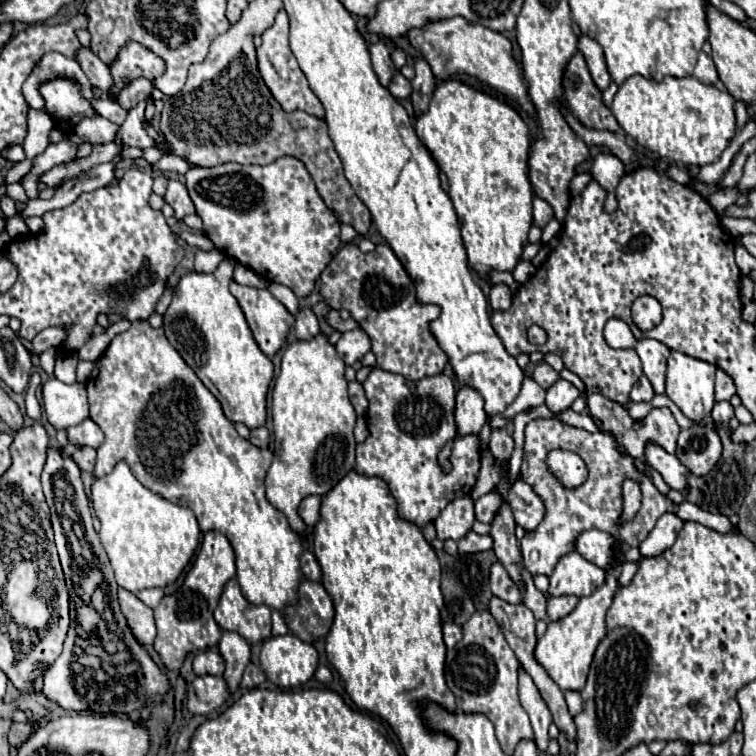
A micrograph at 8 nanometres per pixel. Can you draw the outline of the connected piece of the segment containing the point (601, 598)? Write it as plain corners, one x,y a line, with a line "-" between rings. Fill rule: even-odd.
617,543
615,547
615,557
611,567
607,569
605,575
605,583
589,597
581,597
577,607
563,619
549,623
545,635
537,641
535,647
535,659
547,669
547,673
551,675
551,679
561,687
561,691
573,689
573,691
581,691
585,687
585,679
589,673
589,665
593,661
595,649
601,643
601,639
605,639
605,613
613,603
613,595
617,593
619,587
619,575
621,575
621,565
623,565
623,549
621,543

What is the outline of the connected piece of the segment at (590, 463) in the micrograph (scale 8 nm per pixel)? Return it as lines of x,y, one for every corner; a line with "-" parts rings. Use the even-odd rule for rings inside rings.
533,419
533,421
527,423
521,479
525,479
525,483
529,483
533,487
533,491
537,491
537,495
541,495
541,501
545,503
545,519
539,523
537,529
527,531
525,537
519,541
525,569
531,575
539,575
539,573
551,575
551,571
553,571
555,563
559,561
559,557
563,557
563,555
567,555
575,549
577,535
581,531
593,529
593,527
611,533
613,537
627,543
629,547
639,547
639,543
655,527
657,519
663,513
669,513
669,511
673,511
681,521
697,521
705,527
713,527
715,531
721,531
723,535
727,535
729,531
737,531
737,527
725,515
713,515
709,511
703,511
695,503
687,503
687,501
683,505
675,505
669,497
661,495
655,489
655,485
651,483
651,479
645,477
643,473
639,473
633,467
633,461
629,457
623,457
619,453
617,445
615,445
615,439
611,435
607,435
603,431
589,433
585,429
579,429
579,427
565,425
557,419
-
551,449
575,451
587,463
589,477
579,489
563,489
551,475
547,475
547,471
545,471
545,453
551,451
-
627,475
631,479
641,481
643,505
641,505
641,511
635,515
635,519
629,525
627,523
617,525
617,519
619,519
621,507
623,507
621,483

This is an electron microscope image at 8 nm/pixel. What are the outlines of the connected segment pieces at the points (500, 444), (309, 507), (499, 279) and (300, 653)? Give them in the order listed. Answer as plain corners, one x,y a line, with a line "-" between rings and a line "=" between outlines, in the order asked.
493,429
489,439
489,449
499,461
507,461
513,453
513,437
507,429
=
309,495
301,501
299,505
299,517
305,521
305,525
313,527
319,521
319,503
321,497
319,495
=
493,271
493,275
489,275
487,281
491,281
491,283
507,283
513,291
517,291
517,287
519,287
519,283
511,277
511,273
501,273
501,271
=
287,633
269,637
261,647
259,659
269,681
281,689
293,689
313,677
319,655
313,645

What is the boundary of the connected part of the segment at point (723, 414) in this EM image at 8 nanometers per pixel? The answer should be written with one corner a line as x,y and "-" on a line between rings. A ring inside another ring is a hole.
719,401
719,403
715,403
715,407
711,411
711,417
713,417
715,423
727,425
735,417
735,411
733,411
733,407
731,407
729,401

